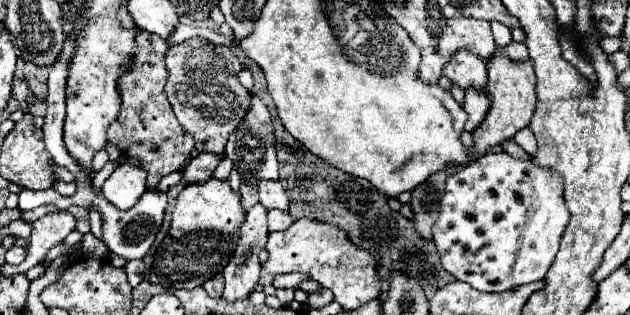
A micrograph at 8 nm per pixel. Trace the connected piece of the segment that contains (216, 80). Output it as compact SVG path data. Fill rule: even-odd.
M190 38L170 46L166 66L170 72L166 84L168 100L182 128L194 136L196 150L224 154L228 136L238 128L250 106L250 92L238 82L238 72L242 70L238 58L224 46L216 46L204 38ZM234 114L236 120L230 120Z

